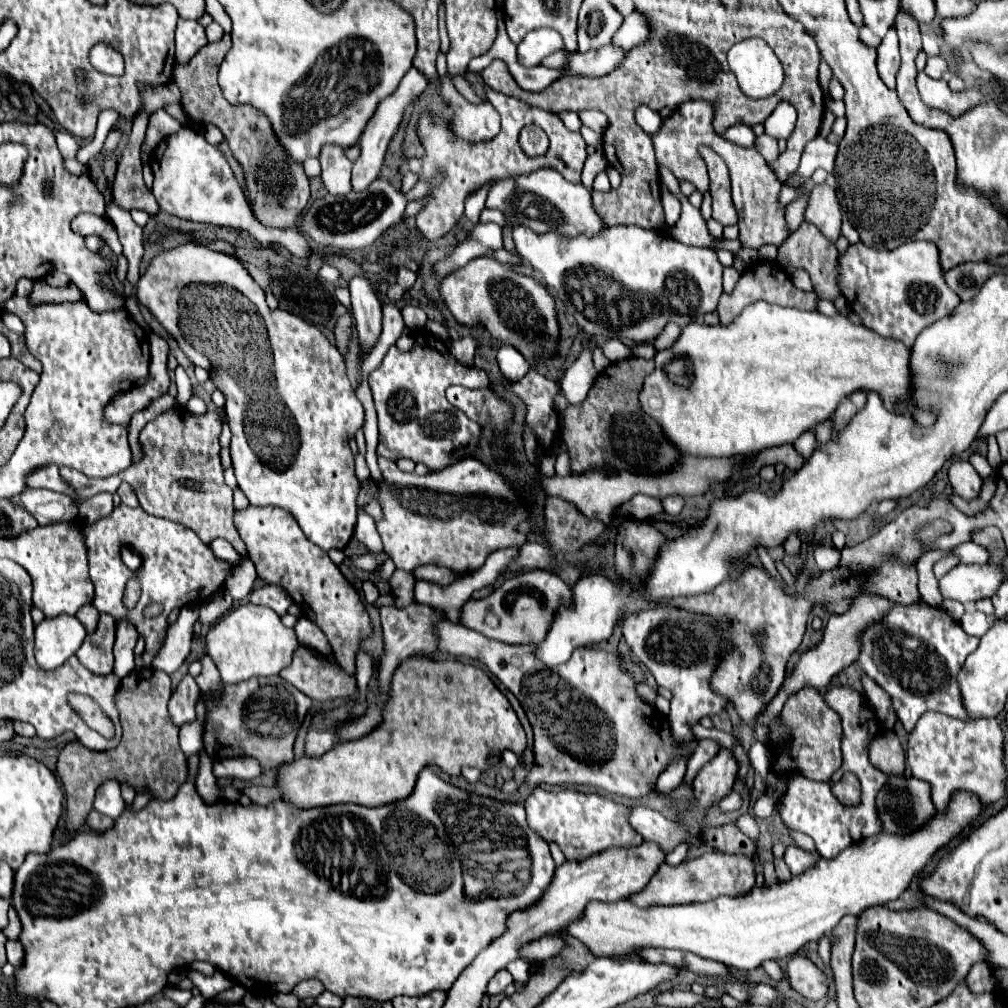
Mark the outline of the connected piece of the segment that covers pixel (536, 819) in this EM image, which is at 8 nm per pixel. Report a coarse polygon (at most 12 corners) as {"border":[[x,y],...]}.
{"border":[[535,788],[529,828],[567,860],[635,846],[631,808]]}

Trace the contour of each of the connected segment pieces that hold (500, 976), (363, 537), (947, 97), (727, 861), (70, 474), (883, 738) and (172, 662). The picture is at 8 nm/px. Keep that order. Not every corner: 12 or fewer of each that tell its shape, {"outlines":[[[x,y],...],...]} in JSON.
{"outlines":[[[507,970],[499,972],[491,978],[487,992],[499,994],[511,982],[511,976]],[[365,510],[357,512],[353,538],[371,556],[383,552],[375,520]],[[917,74],[927,106],[959,116],[983,102],[979,88],[963,94],[949,90],[943,78]],[[707,852],[663,864],[637,906],[745,896],[757,854]],[[173,408],[109,478],[59,473],[83,498],[125,478],[145,512],[247,550],[233,524],[215,410]],[[895,732],[869,746],[873,766],[905,776],[905,750]],[[201,604],[181,608],[153,658],[155,670],[173,674],[189,654]]]}

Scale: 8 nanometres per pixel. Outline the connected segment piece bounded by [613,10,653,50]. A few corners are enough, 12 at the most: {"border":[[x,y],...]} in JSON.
{"border":[[637,10],[625,22],[613,42],[625,50],[649,42],[649,30],[643,14]]}

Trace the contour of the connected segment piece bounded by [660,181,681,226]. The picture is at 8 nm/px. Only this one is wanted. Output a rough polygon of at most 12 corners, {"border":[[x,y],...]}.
{"border":[[660,182],[665,222],[674,226],[681,203]]}

